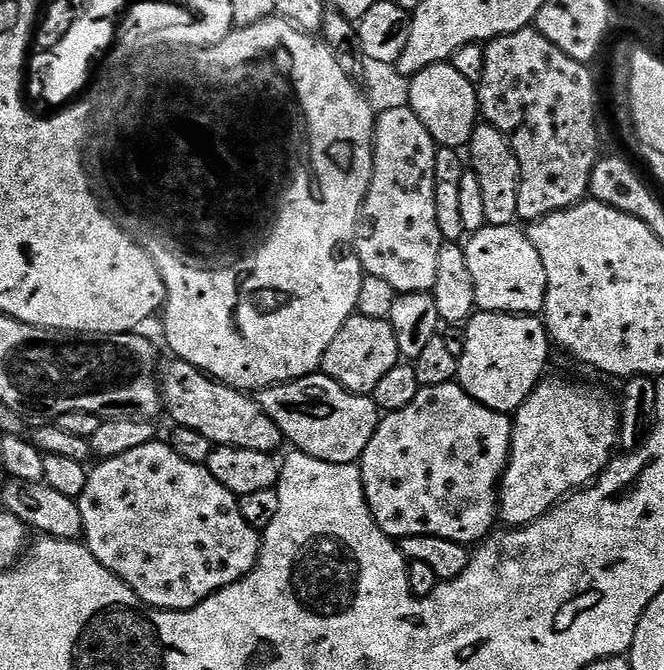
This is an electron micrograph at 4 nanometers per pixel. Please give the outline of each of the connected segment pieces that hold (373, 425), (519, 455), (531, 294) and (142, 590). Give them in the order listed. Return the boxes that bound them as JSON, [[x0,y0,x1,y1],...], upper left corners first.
[[256,372,382,464],[498,379,620,528],[464,224,546,314],[78,438,261,612]]

